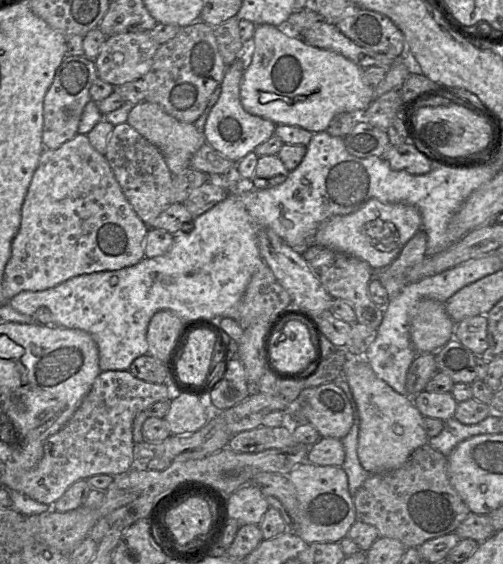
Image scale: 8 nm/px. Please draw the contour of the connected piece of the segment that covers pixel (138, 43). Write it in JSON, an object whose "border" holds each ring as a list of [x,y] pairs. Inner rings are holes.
{"border":[[[129,32],[108,37],[96,57],[98,78],[121,86],[143,78],[159,48],[149,32]]]}

